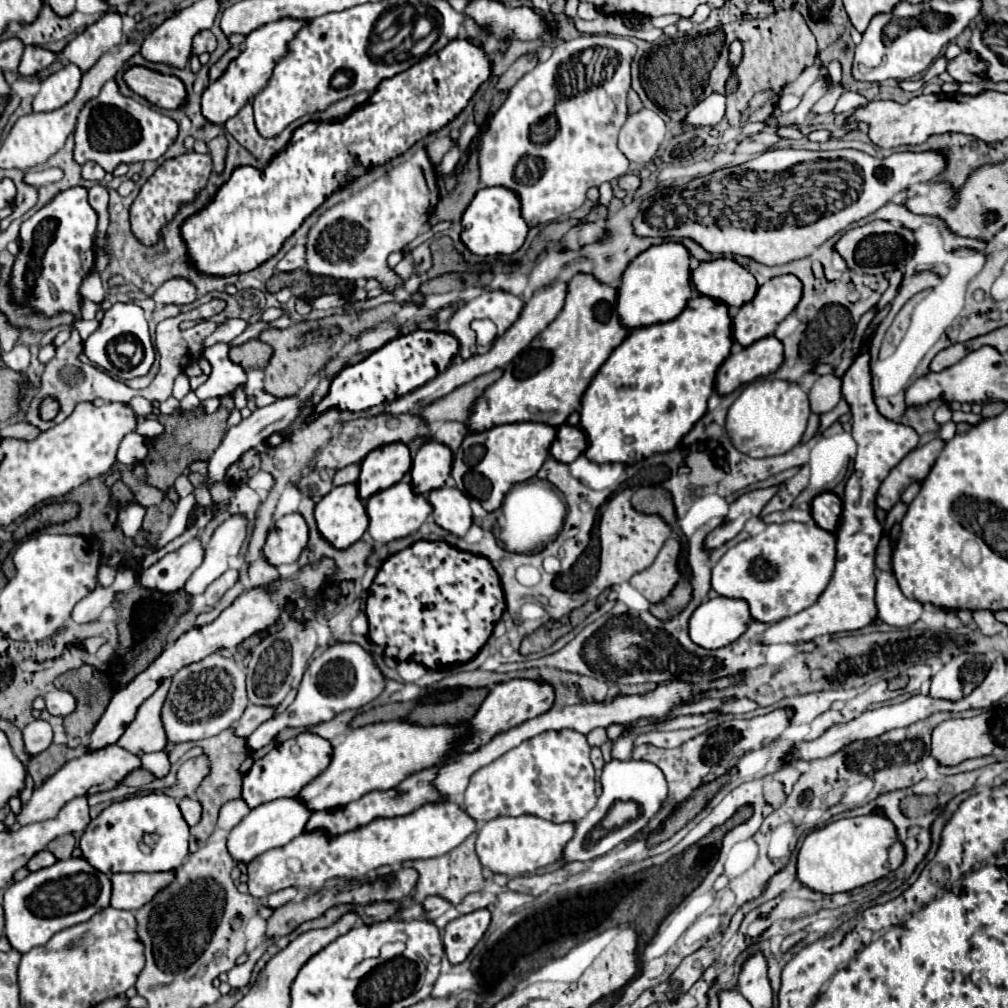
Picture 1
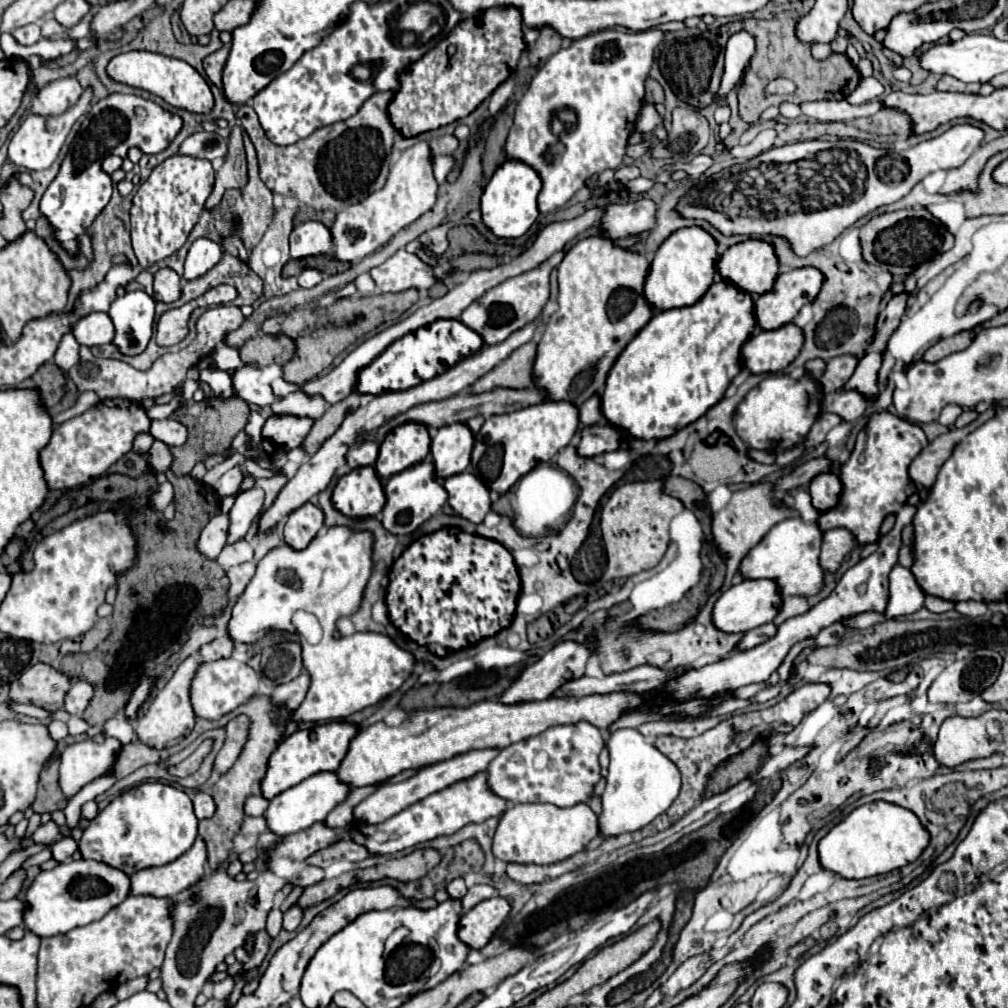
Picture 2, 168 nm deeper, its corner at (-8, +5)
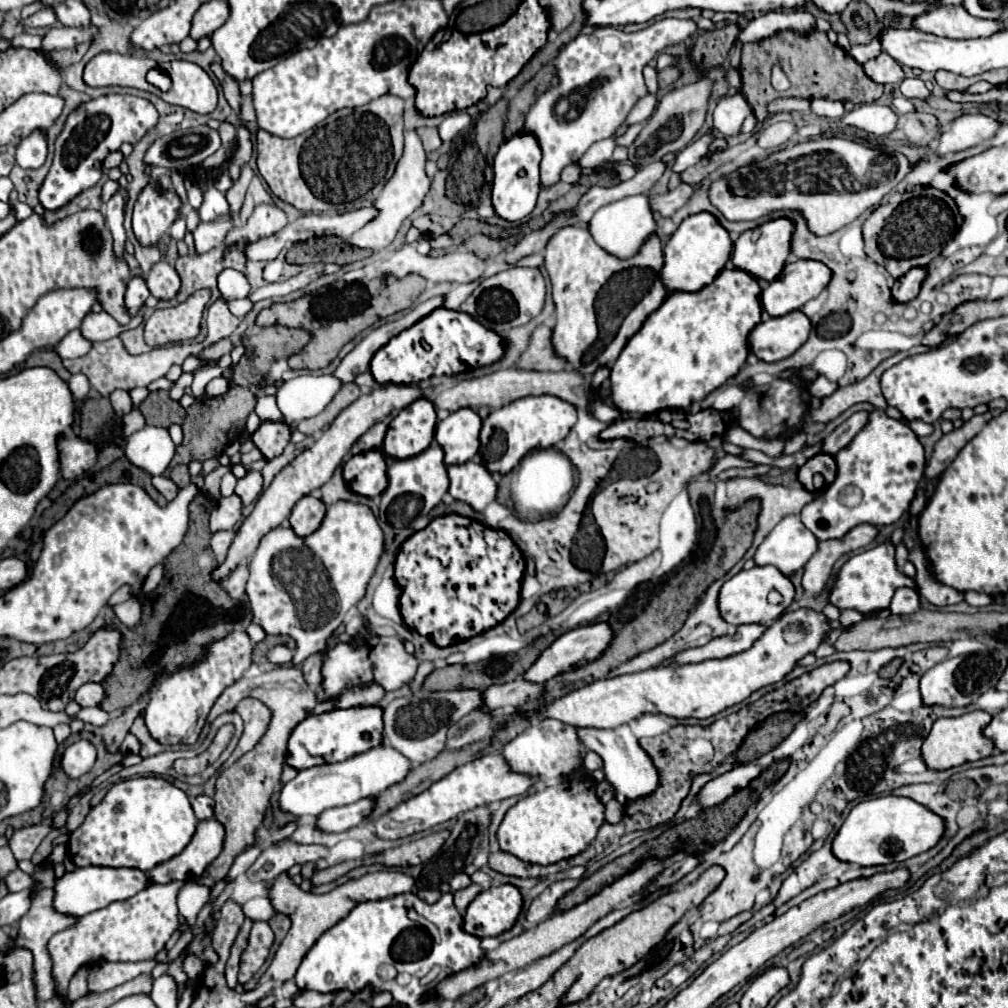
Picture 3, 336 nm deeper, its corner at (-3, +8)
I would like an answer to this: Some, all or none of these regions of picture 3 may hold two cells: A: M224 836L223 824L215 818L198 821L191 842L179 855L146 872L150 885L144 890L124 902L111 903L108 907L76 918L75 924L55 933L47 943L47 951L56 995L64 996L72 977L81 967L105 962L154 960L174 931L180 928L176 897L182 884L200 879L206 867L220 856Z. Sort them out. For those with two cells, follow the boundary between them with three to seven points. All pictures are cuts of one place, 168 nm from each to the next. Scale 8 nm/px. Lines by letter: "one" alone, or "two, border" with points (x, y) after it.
A: two, border (182, 883), (174, 881), (150, 884)

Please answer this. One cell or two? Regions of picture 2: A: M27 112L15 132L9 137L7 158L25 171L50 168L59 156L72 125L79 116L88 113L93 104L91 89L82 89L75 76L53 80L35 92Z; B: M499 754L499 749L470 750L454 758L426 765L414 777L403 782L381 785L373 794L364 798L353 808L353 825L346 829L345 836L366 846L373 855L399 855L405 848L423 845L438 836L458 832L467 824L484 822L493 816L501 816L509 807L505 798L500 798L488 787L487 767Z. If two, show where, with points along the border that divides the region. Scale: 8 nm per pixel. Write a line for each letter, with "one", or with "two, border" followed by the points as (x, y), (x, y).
A: two, border (83, 89), (77, 102), (57, 115), (43, 116), (27, 112)
B: two, border (486, 771), (453, 781), (378, 823), (353, 823)

